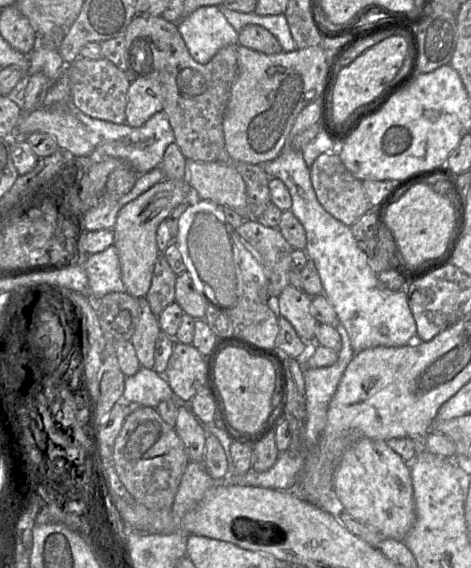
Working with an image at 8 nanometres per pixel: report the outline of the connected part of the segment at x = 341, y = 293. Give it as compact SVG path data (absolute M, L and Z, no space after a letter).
M290 143L276 159L257 165L262 165L270 177L282 180L287 186L292 198L290 210L306 232L305 253L319 272L323 294L332 304L339 322L347 330L354 354L366 348L404 346L418 340L406 288L398 291L381 288L378 275L369 266L366 254L353 236L351 228L328 213L317 199L310 168L303 153L291 148Z

